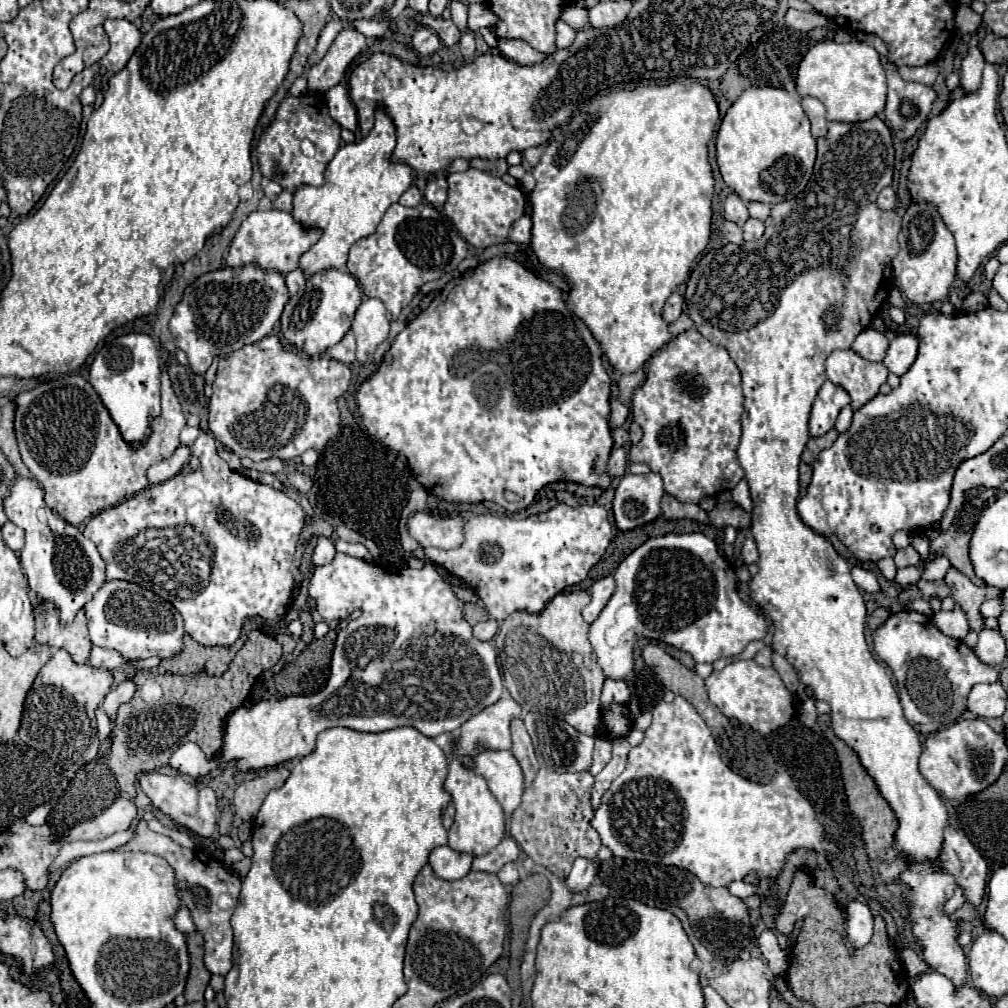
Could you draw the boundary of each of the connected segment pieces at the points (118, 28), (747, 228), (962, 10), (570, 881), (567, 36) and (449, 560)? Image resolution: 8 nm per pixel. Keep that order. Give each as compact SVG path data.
M105 20L103 28L105 28L107 36L109 36L111 48L99 62L109 72L119 72L119 70L125 68L131 54L139 46L141 34L129 20Z
M749 218L745 224L743 224L743 234L745 234L745 240L757 240L763 236L763 230L765 230L765 224L757 218Z
M959 4L957 6L957 16L955 16L955 26L961 34L973 34L981 28L983 20L981 20L981 14L973 12L969 6L965 4Z
M577 858L573 862L573 868L571 868L565 882L567 882L569 890L581 892L593 884L593 880L597 878L597 872L599 872L599 860L597 858L593 858L593 860Z
M557 20L557 40L555 40L555 44L557 44L557 48L561 50L561 48L569 48L571 44L573 44L573 38L575 38L575 30L573 28L569 28L563 20Z
M557 504L549 512L525 520L493 514L473 516L465 522L465 542L457 550L425 548L425 554L465 580L483 600L487 612L503 622L517 610L541 612L557 592L583 582L611 540L613 528L603 506Z

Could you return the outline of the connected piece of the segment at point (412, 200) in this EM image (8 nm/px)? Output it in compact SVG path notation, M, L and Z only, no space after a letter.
M417 186L407 188L407 190L403 192L403 196L399 198L399 204L401 204L401 206L417 206L417 204L421 204L421 202L423 202L423 194L419 192Z

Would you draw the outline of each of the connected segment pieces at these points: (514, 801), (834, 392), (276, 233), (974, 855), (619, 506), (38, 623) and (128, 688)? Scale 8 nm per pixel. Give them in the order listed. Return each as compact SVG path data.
M485 750L473 762L475 772L487 780L491 794L499 800L505 814L511 816L513 810L519 808L525 792L523 772L515 756L509 750L503 752Z
M827 380L813 402L809 418L809 434L823 436L825 432L829 432L835 426L839 410L849 402L851 402L849 394L841 386L835 386L833 382Z
M255 210L247 216L247 220L241 224L237 230L229 254L225 258L227 268L243 268L245 264L253 264L255 268L265 268L265 270L275 270L281 274L287 274L297 268L299 256L315 244L319 238L319 230L305 230L299 222L293 220L289 212L281 210Z
M945 828L945 840L937 858L937 870L951 874L965 892L967 904L979 908L987 886L987 862L975 850L971 840L957 828Z
M649 472L649 474L625 474L615 490L613 498L613 514L615 524L619 530L633 530L637 526L643 526L651 520L655 520L661 514L661 498L663 498L663 480L661 476Z
M33 600L33 616L35 616L35 642L65 648L77 664L85 664L89 660L89 652L93 642L89 640L85 612L77 612L71 624L61 624L57 616L57 606L47 600Z
M125 680L125 682L121 682L119 686L115 686L115 688L109 690L109 694L105 696L105 702L103 702L103 708L105 708L105 712L107 712L109 718L111 718L111 716L117 716L119 704L131 700L133 690L135 690L135 684L129 682L129 680Z

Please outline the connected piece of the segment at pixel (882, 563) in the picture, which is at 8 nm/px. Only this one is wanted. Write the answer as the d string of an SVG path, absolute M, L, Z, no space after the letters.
M883 558L877 562L877 568L881 570L881 574L887 578L887 580L895 580L895 574L897 574L897 568L893 564L893 558Z

